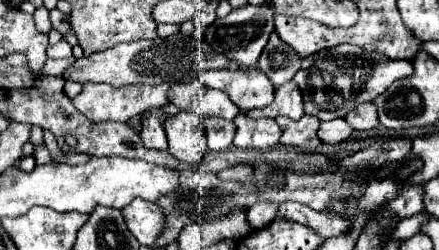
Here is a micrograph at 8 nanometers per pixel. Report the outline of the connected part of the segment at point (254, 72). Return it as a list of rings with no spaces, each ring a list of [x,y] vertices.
[[[257,68],[233,70],[223,74],[219,90],[227,92],[231,102],[237,104],[243,112],[263,108],[271,104],[274,99],[274,87],[271,81]]]

